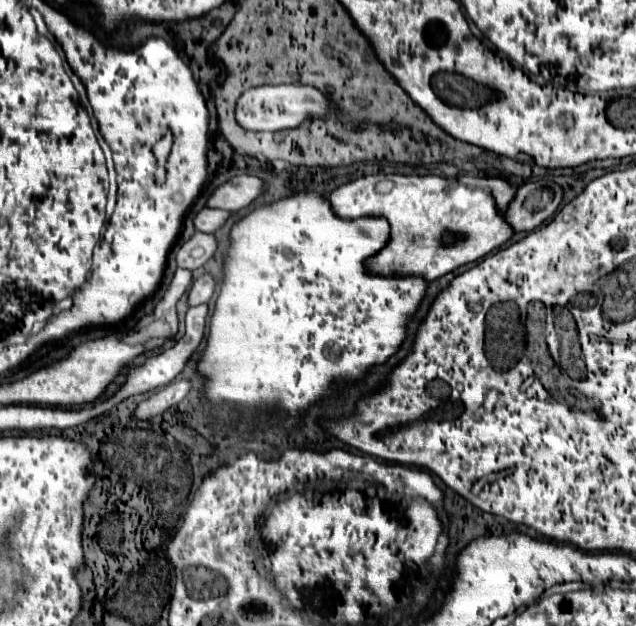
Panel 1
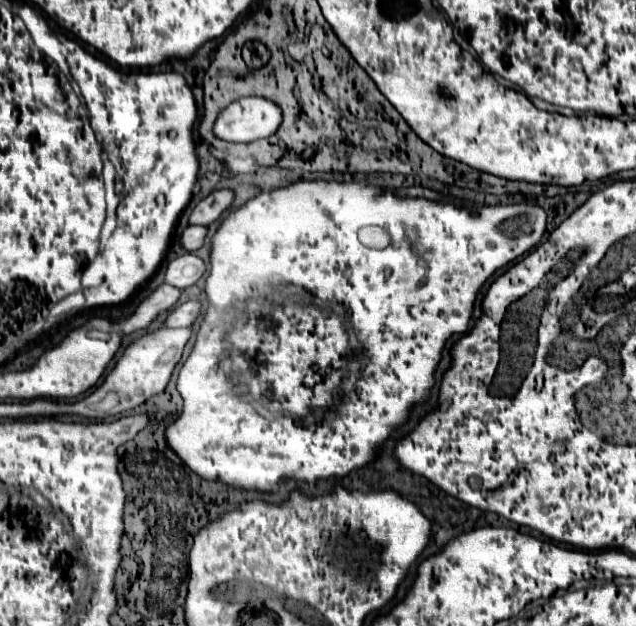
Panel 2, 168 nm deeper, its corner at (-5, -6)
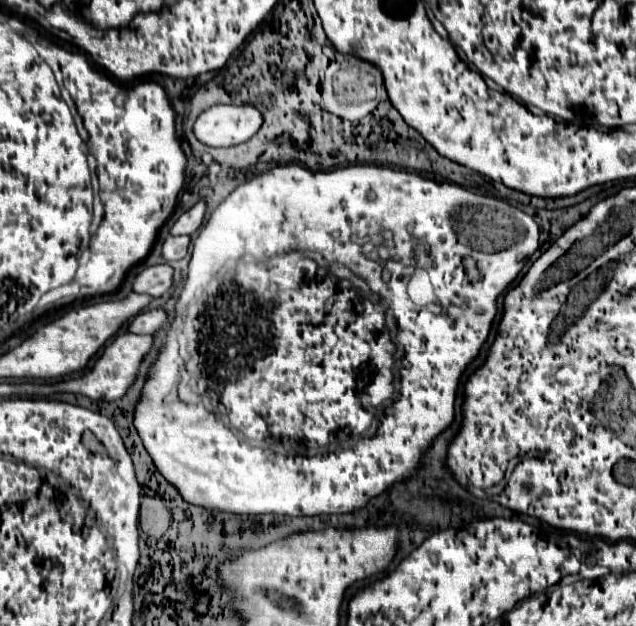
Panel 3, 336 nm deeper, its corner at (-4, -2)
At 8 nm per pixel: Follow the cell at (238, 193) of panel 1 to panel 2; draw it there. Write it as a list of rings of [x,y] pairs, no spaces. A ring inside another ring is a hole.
[[[231,189],[213,191],[203,201],[199,201],[199,205],[189,217],[189,223],[191,225],[211,225],[223,215],[223,211],[227,211],[233,205],[233,199],[235,199],[235,193]]]

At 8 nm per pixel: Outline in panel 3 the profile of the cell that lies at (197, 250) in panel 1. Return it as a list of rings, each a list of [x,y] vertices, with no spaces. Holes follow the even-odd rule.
[[[168,263],[152,265],[142,269],[132,285],[134,293],[144,293],[150,297],[162,297],[172,285],[172,267]]]

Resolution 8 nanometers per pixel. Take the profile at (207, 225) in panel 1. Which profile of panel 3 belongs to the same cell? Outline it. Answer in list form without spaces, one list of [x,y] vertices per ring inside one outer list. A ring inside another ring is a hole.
[[[182,235],[182,237],[166,237],[164,245],[162,245],[162,259],[166,263],[184,259],[184,255],[188,253],[188,245],[190,245],[190,237]]]

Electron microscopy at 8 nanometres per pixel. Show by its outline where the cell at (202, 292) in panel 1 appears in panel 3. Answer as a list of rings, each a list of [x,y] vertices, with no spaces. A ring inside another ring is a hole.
[[[152,309],[152,311],[142,311],[140,315],[136,315],[130,325],[128,331],[130,333],[138,333],[138,335],[152,335],[154,331],[158,331],[164,323],[166,323],[166,313],[162,309]]]

